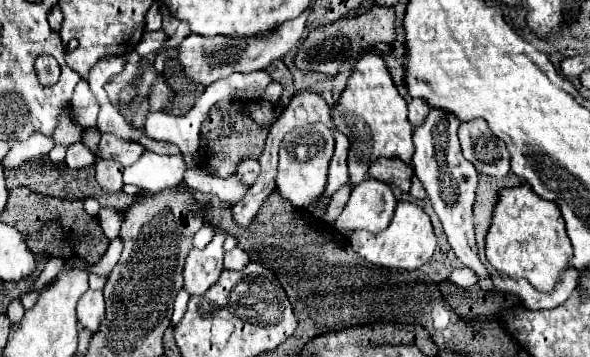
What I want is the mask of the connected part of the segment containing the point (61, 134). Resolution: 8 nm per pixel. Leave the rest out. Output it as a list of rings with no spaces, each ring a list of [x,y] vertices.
[[[69,106],[67,110],[63,108],[61,110],[61,116],[57,116],[57,128],[53,130],[51,138],[55,142],[53,150],[49,152],[49,158],[51,162],[63,162],[65,160],[65,152],[71,144],[79,142],[79,136],[81,136],[81,126],[79,122],[75,120],[75,114],[73,114],[73,108]]]

